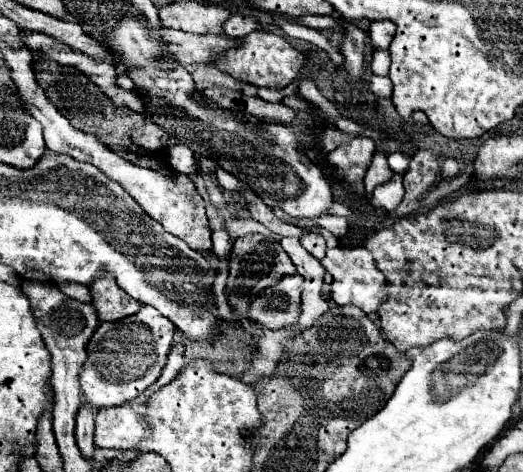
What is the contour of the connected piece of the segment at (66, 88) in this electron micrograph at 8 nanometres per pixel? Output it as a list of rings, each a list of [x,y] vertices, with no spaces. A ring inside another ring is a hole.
[[[34,61],[34,73],[36,83],[44,89],[46,97],[54,103],[54,107],[80,131],[96,135],[110,151],[122,155],[126,161],[134,161],[136,165],[154,169],[162,175],[168,175],[170,179],[176,177],[176,171],[168,163],[168,149],[162,147],[158,151],[148,151],[144,147],[138,147],[132,141],[132,133],[136,127],[144,125],[144,117],[138,113],[132,113],[128,109],[118,109],[102,91],[98,85],[94,85],[86,75],[78,73],[74,67],[62,67],[54,61]]]

